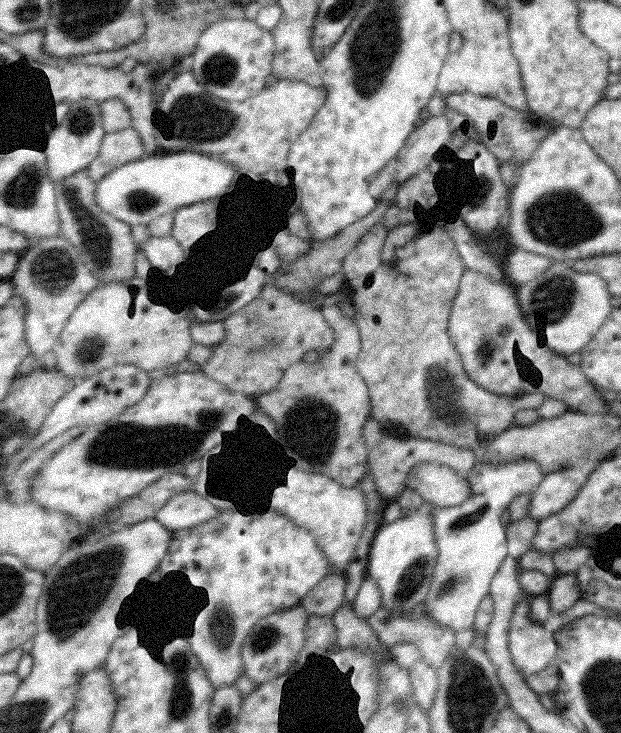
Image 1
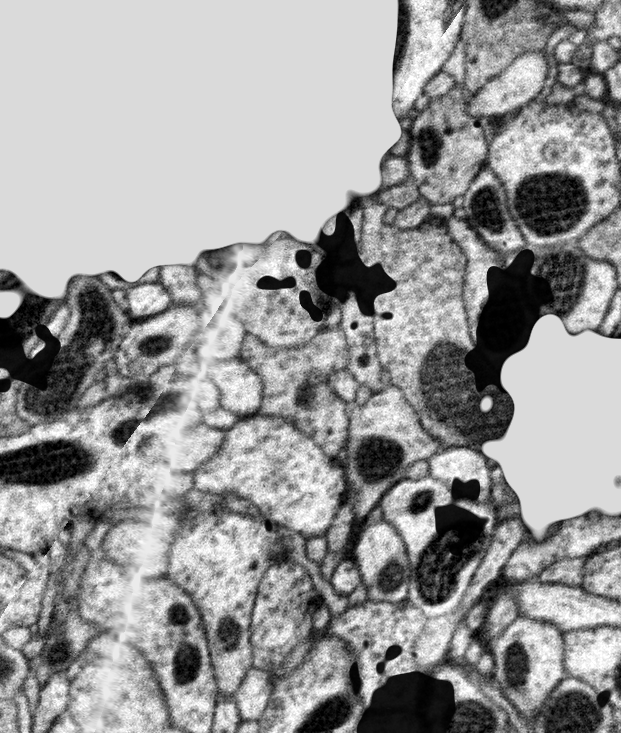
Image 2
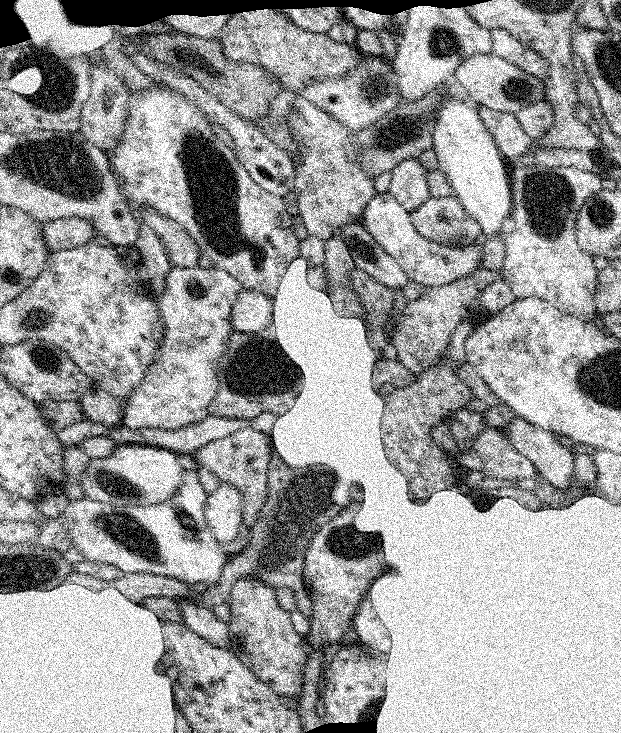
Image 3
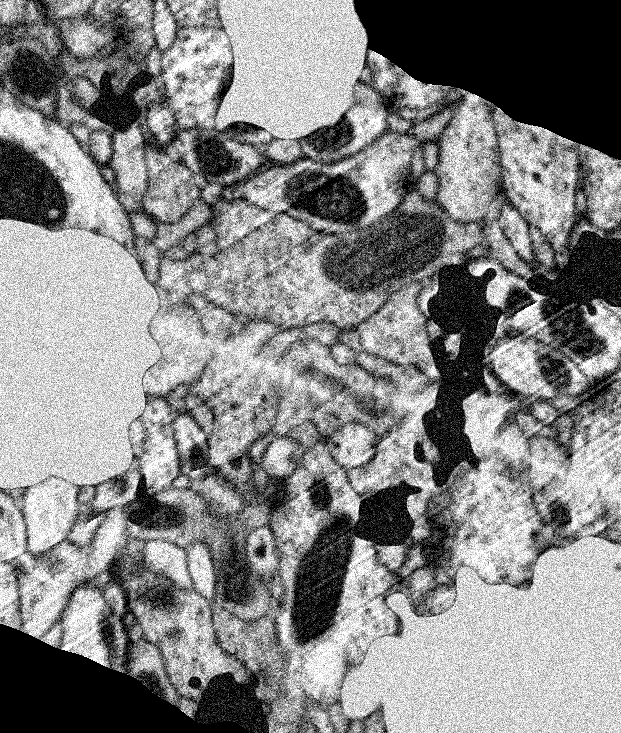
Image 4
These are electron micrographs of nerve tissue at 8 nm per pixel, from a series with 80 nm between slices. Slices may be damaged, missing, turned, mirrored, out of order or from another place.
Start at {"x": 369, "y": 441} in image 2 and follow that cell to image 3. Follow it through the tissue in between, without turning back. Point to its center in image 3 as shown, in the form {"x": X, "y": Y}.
{"x": 241, "y": 460}

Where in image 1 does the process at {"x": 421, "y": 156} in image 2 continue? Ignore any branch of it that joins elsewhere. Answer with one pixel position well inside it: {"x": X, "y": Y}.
{"x": 417, "y": 194}

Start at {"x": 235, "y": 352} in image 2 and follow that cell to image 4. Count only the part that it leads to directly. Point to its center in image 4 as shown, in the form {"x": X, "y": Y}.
{"x": 283, "y": 455}

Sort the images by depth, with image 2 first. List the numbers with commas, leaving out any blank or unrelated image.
2, 4, 3, 1

